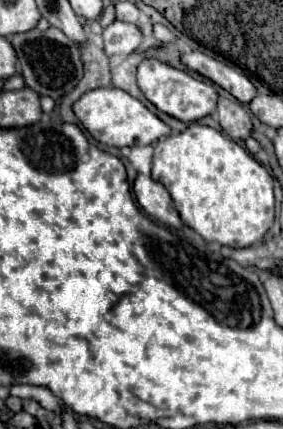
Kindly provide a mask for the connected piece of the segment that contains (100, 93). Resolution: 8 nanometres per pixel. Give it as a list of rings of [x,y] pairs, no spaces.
[[[101,87],[87,91],[75,105],[75,115],[87,127],[87,131],[101,143],[113,147],[135,147],[135,145],[153,145],[161,137],[169,135],[171,129],[155,113],[151,113],[139,99],[131,97],[127,91],[117,87]]]

